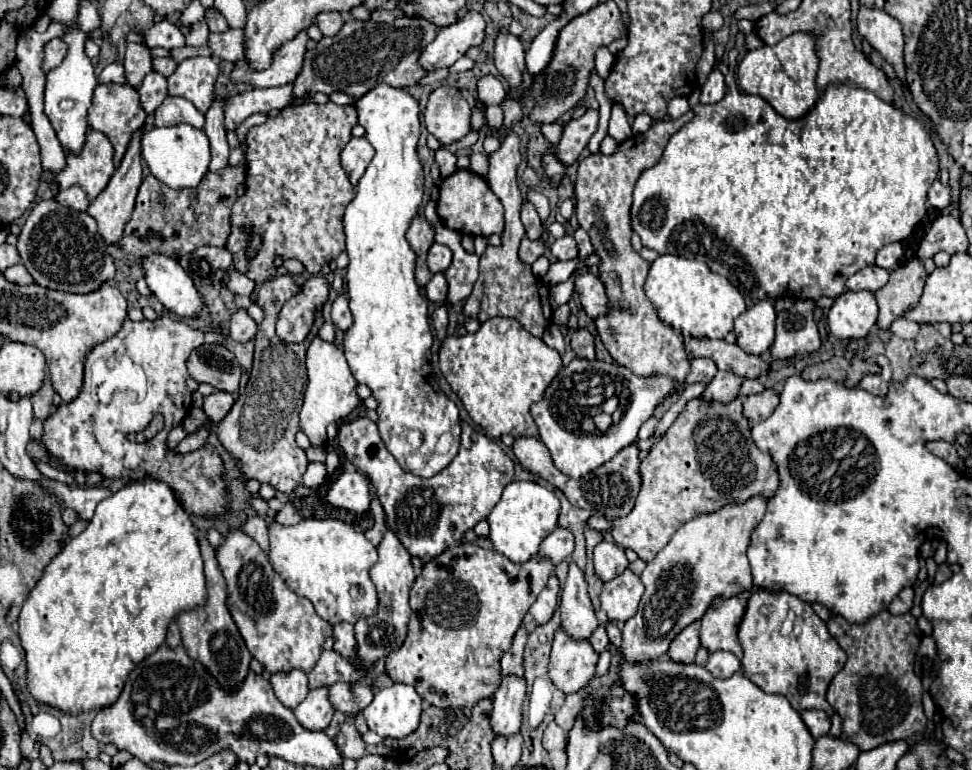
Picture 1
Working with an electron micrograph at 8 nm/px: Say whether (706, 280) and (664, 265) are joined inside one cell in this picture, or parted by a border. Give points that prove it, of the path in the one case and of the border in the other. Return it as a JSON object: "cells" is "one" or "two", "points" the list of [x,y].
{"cells":"one","points":[[704,290],[672,259]]}

